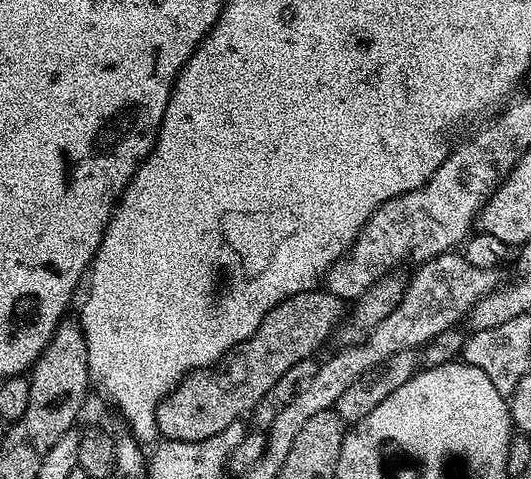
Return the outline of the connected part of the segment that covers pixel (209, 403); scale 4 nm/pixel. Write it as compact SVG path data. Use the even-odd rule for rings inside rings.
M314 289L312 291L300 291L297 295L292 295L283 300L255 329L247 341L238 343L227 356L227 361L212 369L202 369L200 371L190 371L181 384L175 390L166 395L157 407L157 434L162 440L174 439L175 441L203 441L207 437L215 437L227 429L227 425L244 420L250 414L253 406L263 397L265 393L293 365L298 365L304 359L312 359L317 355L316 351L329 339L329 334L338 330L347 307L342 299L335 297L324 289Z

